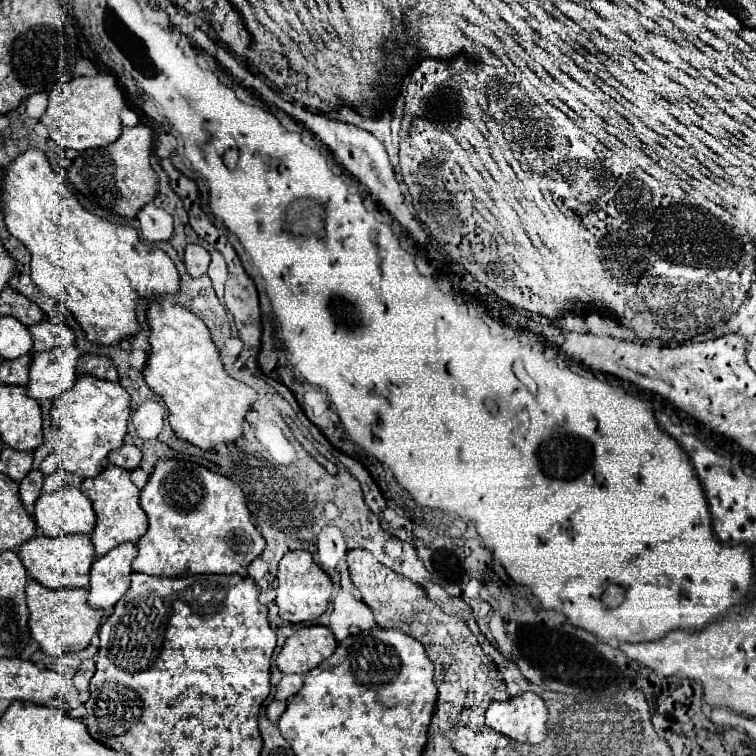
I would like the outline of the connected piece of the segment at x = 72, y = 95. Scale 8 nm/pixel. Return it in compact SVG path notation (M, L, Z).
M109 73L95 77L75 77L69 83L55 85L48 94L48 107L41 121L47 125L49 137L64 149L85 151L93 147L107 147L121 135L119 113L125 107L125 97L117 79Z

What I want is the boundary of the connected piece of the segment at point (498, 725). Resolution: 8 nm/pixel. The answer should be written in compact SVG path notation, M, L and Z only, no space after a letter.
M523 693L507 701L491 703L485 721L491 729L513 741L541 743L547 733L547 707L539 695Z

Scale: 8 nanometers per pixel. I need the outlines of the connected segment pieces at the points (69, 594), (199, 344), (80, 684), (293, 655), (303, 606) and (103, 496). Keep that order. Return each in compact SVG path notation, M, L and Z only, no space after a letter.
M33 579L27 585L27 607L31 637L41 645L45 653L51 655L65 655L69 651L85 649L97 635L103 621L103 613L89 609L87 589L49 589Z
M151 303L147 311L151 327L151 355L145 365L147 385L165 401L169 423L177 437L199 449L217 449L219 445L237 443L243 435L245 415L251 411L257 393L245 383L233 379L221 361L211 331L191 311L173 303Z
M87 659L81 663L81 667L77 669L75 677L73 677L73 683L75 683L75 689L79 693L85 693L89 689L89 681L91 677L95 675L95 661L93 659Z
M311 625L299 627L285 641L279 651L275 663L281 673L307 673L315 669L321 661L325 661L337 647L337 639L333 637L329 627Z
M303 549L289 551L279 561L277 583L279 585L277 585L275 603L279 607L279 617L289 623L305 623L305 621L317 619L327 609L327 603L329 603L331 591L333 591L331 577L313 561L313 555Z
M107 465L101 471L101 477L93 477L81 483L81 491L91 499L93 511L97 515L95 529L91 531L91 543L95 549L95 559L107 555L113 547L121 543L135 543L147 531L147 517L139 507L139 489L131 483L129 473L125 469L117 469L115 465Z

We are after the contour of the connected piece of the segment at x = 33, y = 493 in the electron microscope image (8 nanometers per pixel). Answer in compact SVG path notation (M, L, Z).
M29 471L25 479L19 483L19 495L25 505L33 505L37 497L41 495L41 485L43 485L43 473L41 471Z

